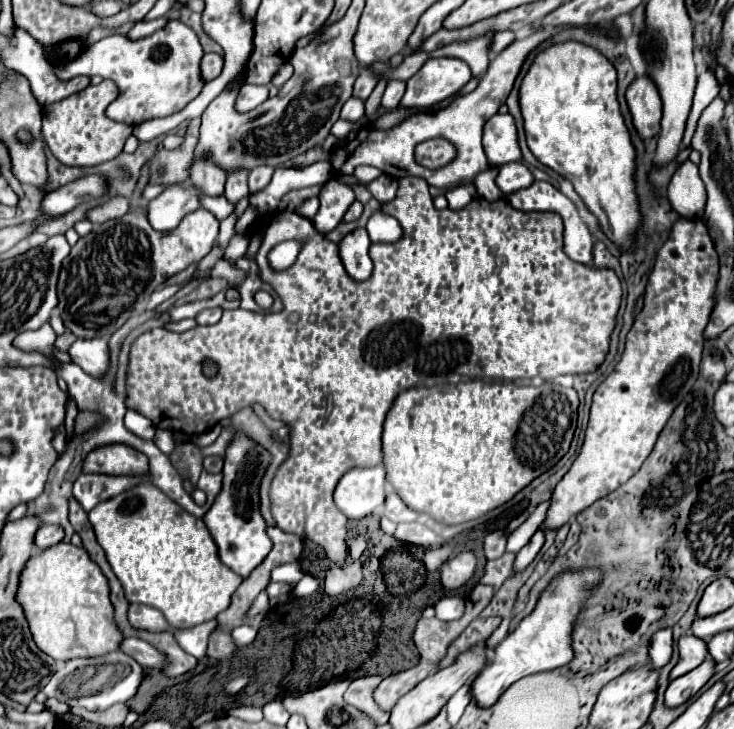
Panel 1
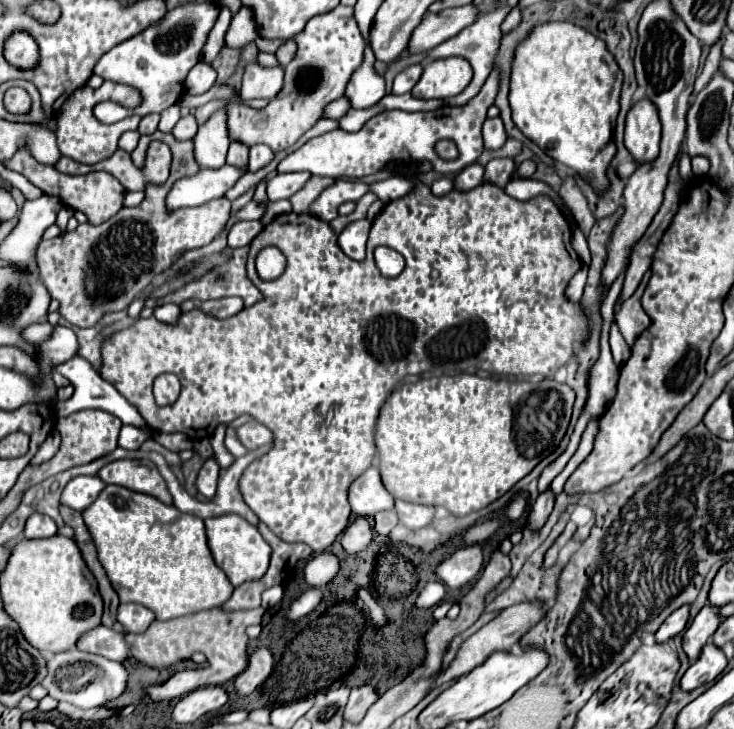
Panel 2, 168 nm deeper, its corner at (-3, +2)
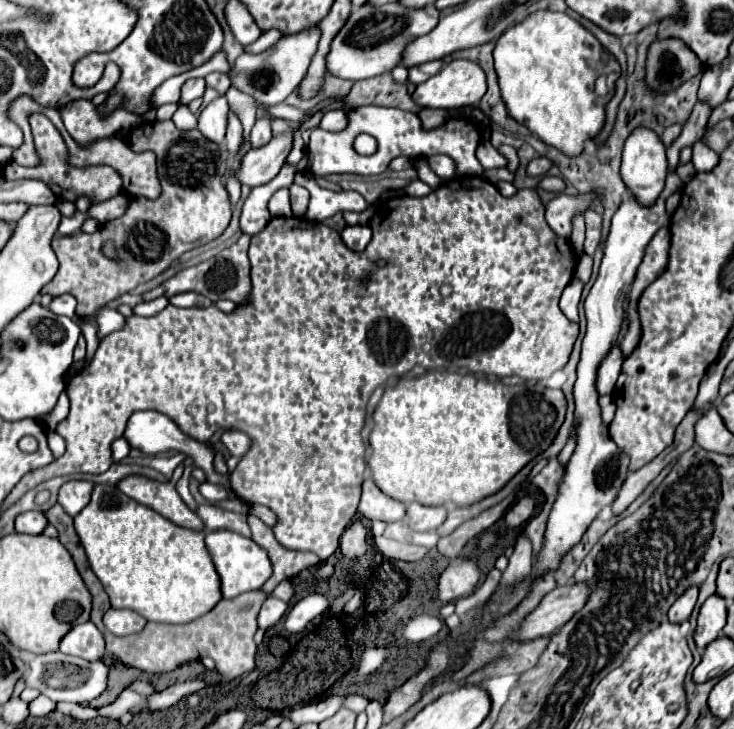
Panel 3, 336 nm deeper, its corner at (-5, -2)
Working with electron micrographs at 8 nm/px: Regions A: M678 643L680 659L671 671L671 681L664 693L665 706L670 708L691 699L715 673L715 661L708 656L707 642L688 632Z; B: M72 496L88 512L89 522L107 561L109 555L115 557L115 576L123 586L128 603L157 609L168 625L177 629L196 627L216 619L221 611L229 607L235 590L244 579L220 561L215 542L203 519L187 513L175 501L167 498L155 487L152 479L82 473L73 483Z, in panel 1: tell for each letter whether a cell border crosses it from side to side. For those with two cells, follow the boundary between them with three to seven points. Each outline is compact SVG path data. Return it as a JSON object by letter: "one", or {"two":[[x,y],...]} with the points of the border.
{"A":{"two":[[708,656],[696,667],[671,680]]},"B":{"two":[[145,479],[131,485],[117,495],[99,502],[88,512]]}}

